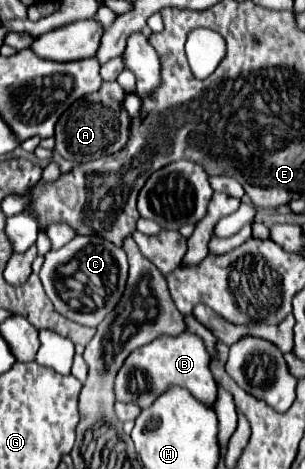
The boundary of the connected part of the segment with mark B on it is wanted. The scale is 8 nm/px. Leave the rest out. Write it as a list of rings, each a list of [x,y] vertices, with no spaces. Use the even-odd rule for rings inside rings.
[[[185,331],[177,337],[161,335],[155,341],[151,341],[149,345],[135,349],[125,359],[121,371],[117,373],[117,379],[115,379],[117,401],[135,403],[141,409],[145,409],[145,407],[153,405],[153,401],[161,393],[165,393],[165,389],[177,385],[177,387],[185,387],[205,407],[213,409],[217,403],[217,383],[209,369],[209,361],[211,361],[211,357],[209,357],[203,341],[197,335],[193,335],[189,331]]]

